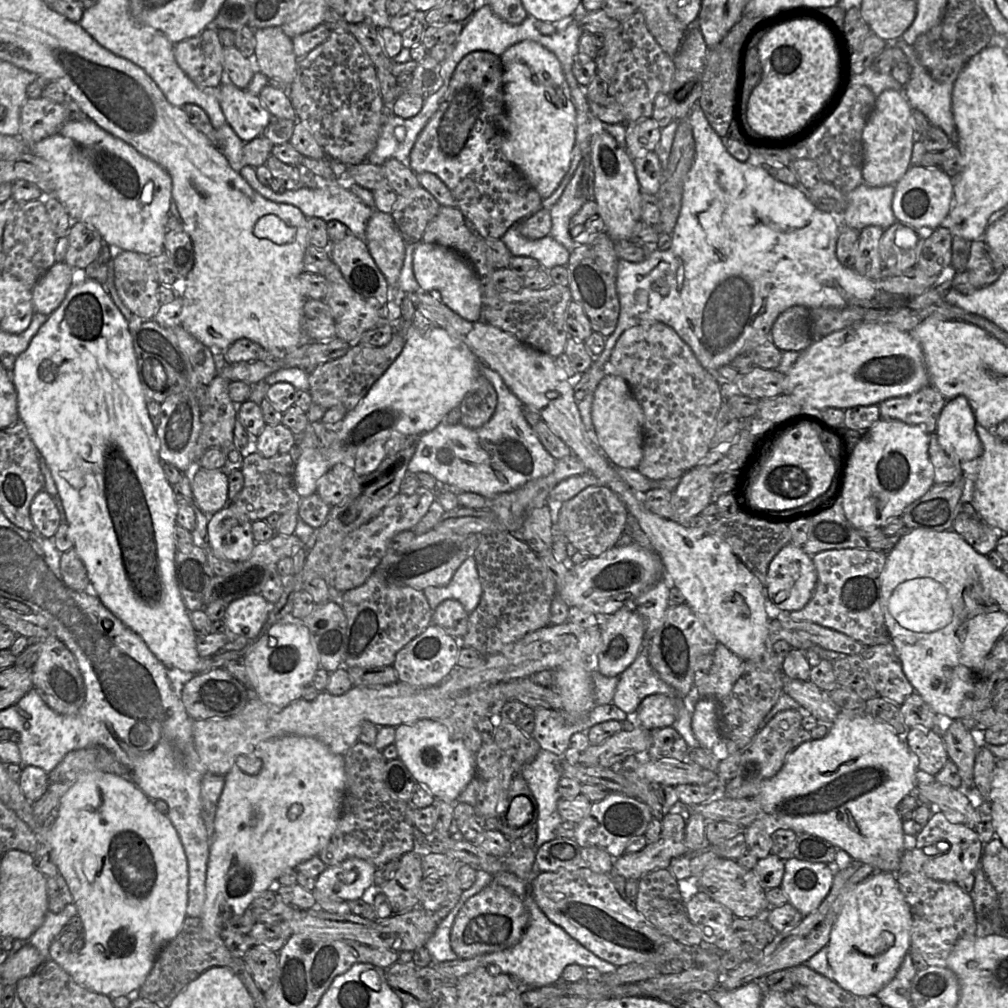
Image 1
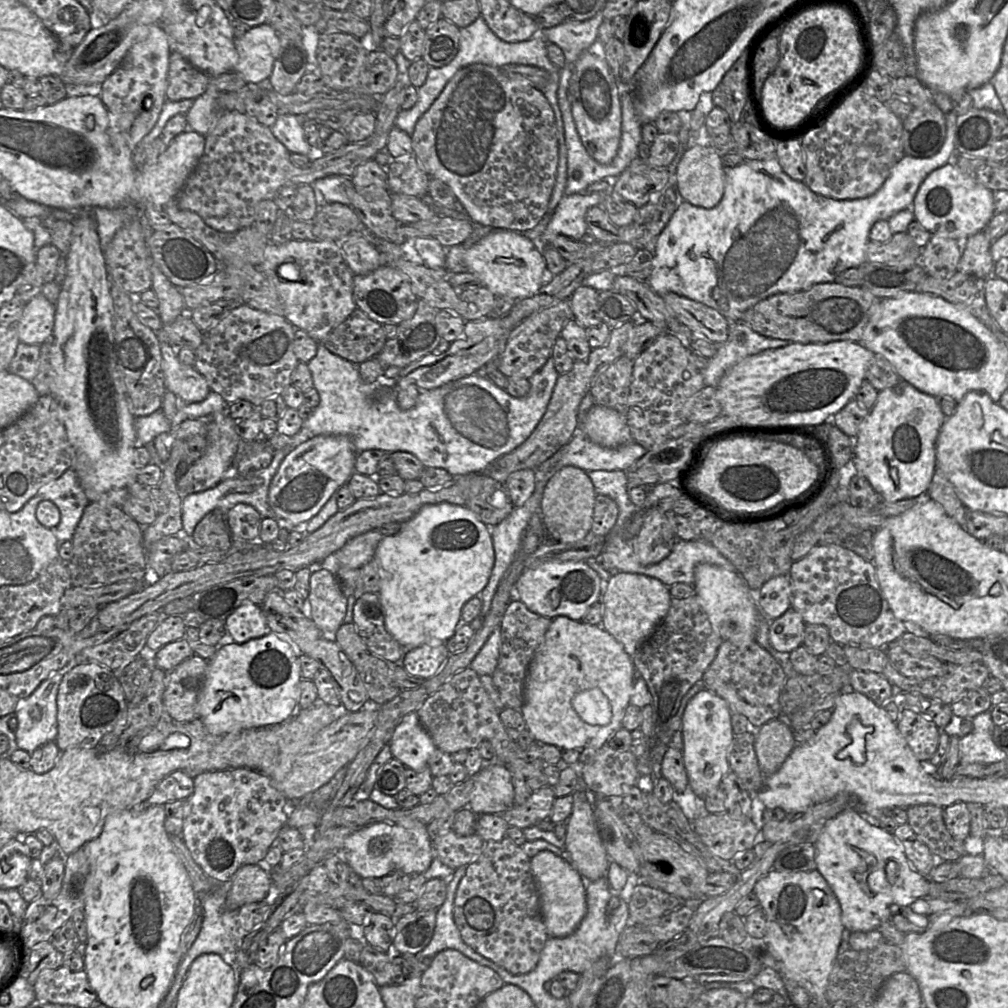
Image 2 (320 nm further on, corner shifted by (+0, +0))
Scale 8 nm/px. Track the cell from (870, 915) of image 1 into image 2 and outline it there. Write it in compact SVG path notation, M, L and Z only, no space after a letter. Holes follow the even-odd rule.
M845 810L830 819L819 834L814 846L816 869L835 894L841 907L841 921L850 933L878 929L883 922L891 920L893 916L890 911L891 905L904 907L917 899L934 898L929 897L932 881L911 866L894 835L882 829L876 822L869 820L860 811ZM887 865L894 865L894 884L887 880L885 871Z

